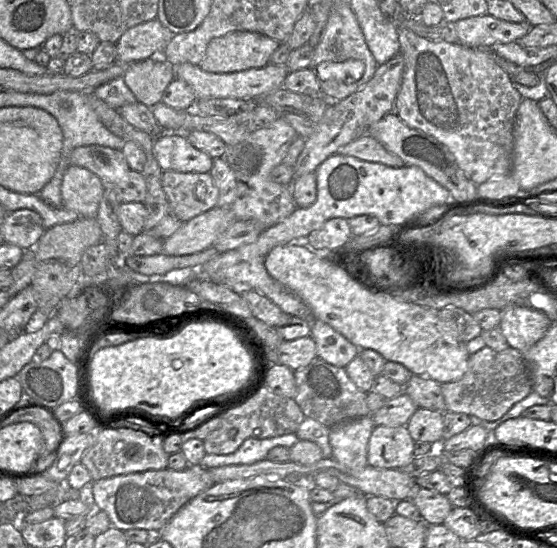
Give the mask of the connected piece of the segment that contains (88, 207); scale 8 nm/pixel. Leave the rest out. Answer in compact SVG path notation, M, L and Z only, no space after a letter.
M75 165L66 169L61 183L62 206L76 212L79 217L96 217L103 192L101 180L88 169Z

